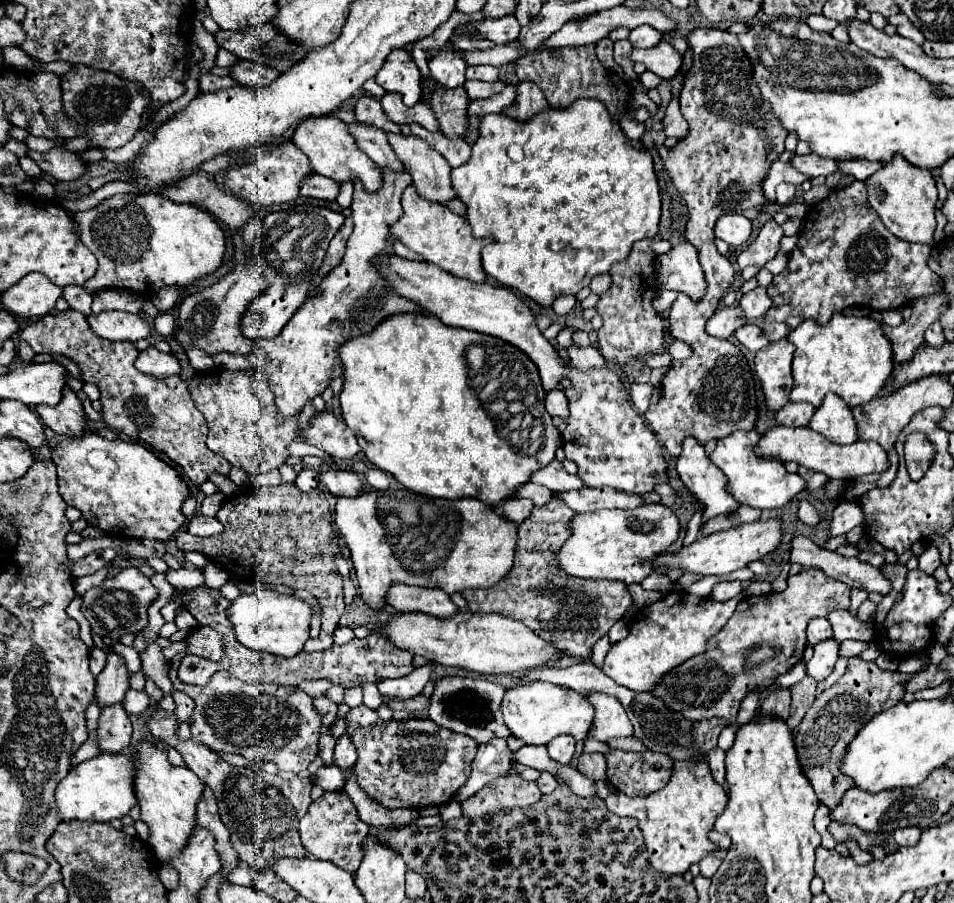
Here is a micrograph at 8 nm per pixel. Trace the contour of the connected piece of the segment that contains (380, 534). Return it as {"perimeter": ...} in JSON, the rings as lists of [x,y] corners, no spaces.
{"perimeter":[[[411,490],[399,492],[361,492],[355,498],[337,496],[335,528],[351,552],[361,598],[375,610],[385,606],[385,592],[391,584],[403,582],[413,586],[441,588],[455,594],[467,588],[493,586],[513,566],[517,546],[517,524],[499,516],[491,506],[477,498],[431,498]]]}

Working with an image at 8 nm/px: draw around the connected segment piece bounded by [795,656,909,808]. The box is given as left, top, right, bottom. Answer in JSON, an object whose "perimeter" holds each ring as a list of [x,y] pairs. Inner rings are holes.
{"perimeter":[[[855,656],[849,658],[847,670],[837,680],[837,684],[821,692],[815,698],[813,706],[807,710],[805,718],[795,730],[795,746],[799,752],[799,762],[813,790],[817,792],[817,798],[829,808],[835,808],[845,790],[851,788],[851,778],[839,774],[839,758],[843,758],[843,750],[847,748],[859,726],[865,726],[865,722],[869,722],[875,714],[895,706],[903,698],[905,694],[903,682],[907,678],[909,674],[881,670],[875,662],[867,662]],[[839,696],[849,696],[849,698],[839,698]]]}

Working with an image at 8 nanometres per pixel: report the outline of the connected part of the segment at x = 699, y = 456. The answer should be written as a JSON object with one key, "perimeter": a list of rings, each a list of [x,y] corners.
{"perimeter":[[[687,436],[683,440],[681,454],[677,458],[677,472],[679,472],[681,482],[693,494],[693,498],[703,504],[703,520],[709,520],[713,516],[719,516],[719,514],[725,514],[725,512],[733,512],[733,510],[739,508],[739,504],[735,502],[735,498],[731,498],[731,494],[725,492],[727,478],[723,478],[723,472],[709,460],[709,456],[705,454],[705,448],[697,442],[697,438]]]}

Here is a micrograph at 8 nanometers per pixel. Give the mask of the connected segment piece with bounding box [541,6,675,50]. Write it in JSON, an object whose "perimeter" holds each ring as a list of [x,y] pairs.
{"perimeter":[[[615,6],[611,10],[603,10],[603,12],[597,12],[593,16],[587,16],[587,18],[581,18],[581,20],[571,20],[567,22],[561,30],[557,30],[555,34],[551,34],[551,38],[547,38],[543,44],[541,44],[541,50],[547,50],[547,48],[561,48],[561,46],[585,46],[585,44],[597,44],[601,38],[605,38],[611,30],[619,28],[619,26],[627,26],[627,28],[635,28],[635,26],[641,26],[641,24],[649,24],[661,32],[667,32],[667,30],[673,30],[675,28],[675,22],[671,22],[663,12],[659,10],[631,10],[627,6]]]}

